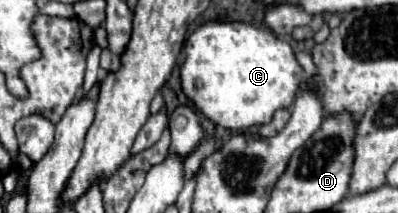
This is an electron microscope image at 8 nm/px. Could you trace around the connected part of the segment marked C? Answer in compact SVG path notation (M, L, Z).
M204 23L186 41L186 61L180 67L182 91L196 107L216 125L226 129L248 129L272 121L278 109L288 109L304 83L304 69L300 67L290 43L278 39L266 27L254 27L248 23Z

